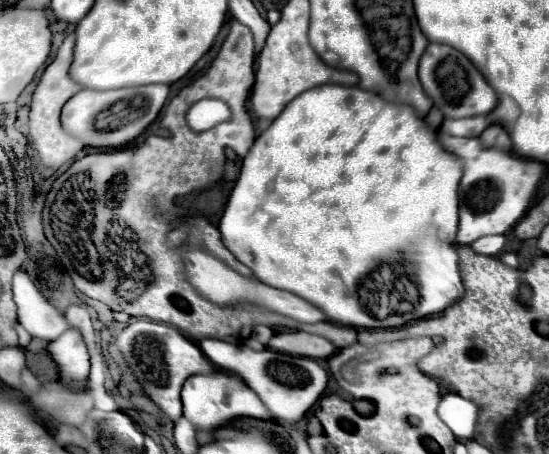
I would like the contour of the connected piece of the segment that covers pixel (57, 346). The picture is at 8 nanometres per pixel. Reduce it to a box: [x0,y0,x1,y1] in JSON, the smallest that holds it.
[47,330,89,382]

